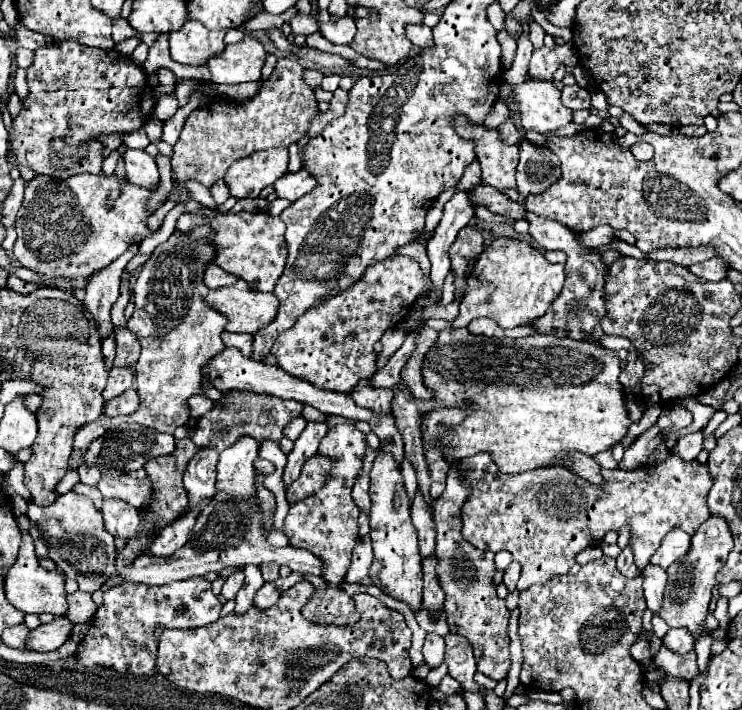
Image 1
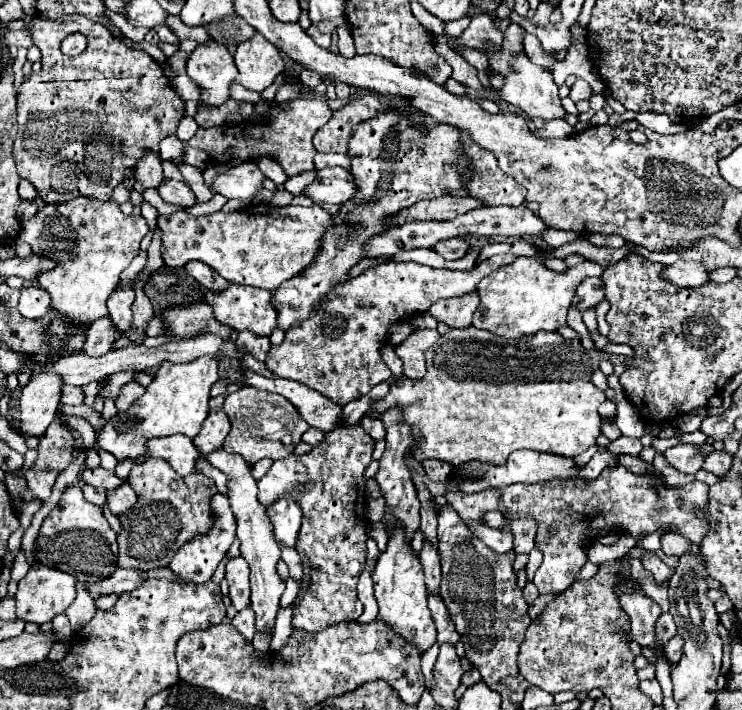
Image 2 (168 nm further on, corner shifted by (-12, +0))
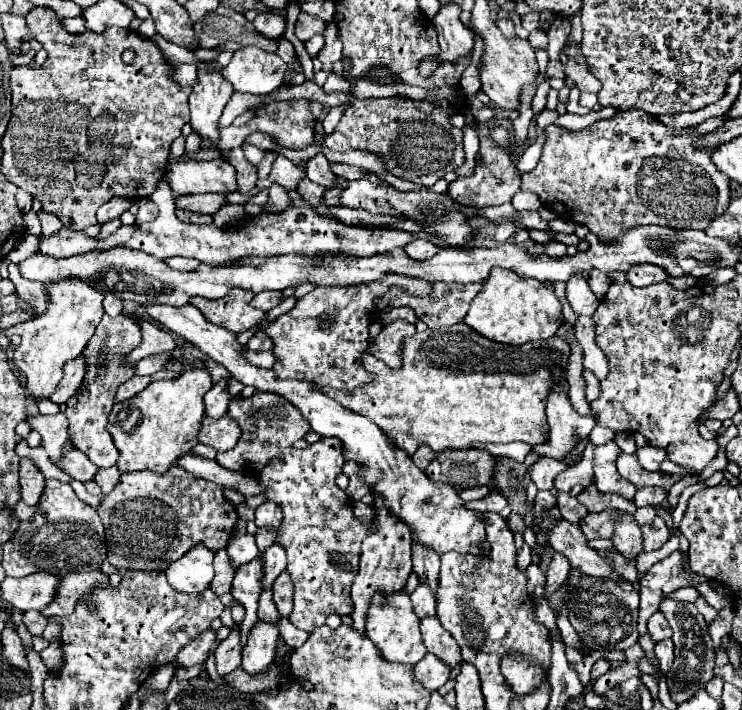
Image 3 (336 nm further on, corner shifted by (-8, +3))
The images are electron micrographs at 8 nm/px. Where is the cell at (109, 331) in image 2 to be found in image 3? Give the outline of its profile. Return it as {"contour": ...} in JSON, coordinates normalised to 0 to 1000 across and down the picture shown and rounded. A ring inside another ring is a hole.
{"contour":[[[102,503],[102,506],[94,508],[94,511],[89,511],[89,514],[86,514],[84,539],[75,545],[75,551],[73,551],[73,556],[67,559],[67,565],[78,568],[78,570],[89,568],[92,559],[94,559],[97,554],[102,554],[102,545],[108,545],[113,525],[116,525],[116,514],[113,514],[113,508],[111,508],[108,503]]]}

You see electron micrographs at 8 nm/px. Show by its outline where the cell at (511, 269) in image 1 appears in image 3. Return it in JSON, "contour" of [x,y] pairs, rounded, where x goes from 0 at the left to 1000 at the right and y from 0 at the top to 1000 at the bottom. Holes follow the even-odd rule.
{"contour":[[[666,376],[650,410],[639,418],[625,455],[655,477],[679,486],[706,486],[712,480],[741,477],[752,466],[752,446],[757,430],[741,404],[722,393],[706,393],[693,382]]]}

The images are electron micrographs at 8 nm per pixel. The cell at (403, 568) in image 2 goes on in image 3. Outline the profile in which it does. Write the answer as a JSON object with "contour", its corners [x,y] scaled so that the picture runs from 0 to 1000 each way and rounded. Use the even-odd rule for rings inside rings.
{"contour":[[[544,832],[531,835],[526,841],[515,841],[515,838],[504,841],[501,855],[496,858],[493,894],[509,911],[515,928],[523,928],[526,934],[561,937],[574,923],[574,911],[571,911],[569,894],[566,894],[566,875],[558,866],[553,841]],[[515,849],[520,849],[520,852],[515,852]]]}

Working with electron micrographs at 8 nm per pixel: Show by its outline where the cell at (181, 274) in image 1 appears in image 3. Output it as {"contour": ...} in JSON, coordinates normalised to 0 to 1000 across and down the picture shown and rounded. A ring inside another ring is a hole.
{"contour":[[[256,520],[237,537],[205,537],[183,559],[156,568],[146,590],[146,607],[162,635],[162,666],[194,661],[221,666],[243,646],[243,641],[253,638],[267,624],[264,615],[275,587],[272,559],[283,545],[286,534],[278,520]]]}

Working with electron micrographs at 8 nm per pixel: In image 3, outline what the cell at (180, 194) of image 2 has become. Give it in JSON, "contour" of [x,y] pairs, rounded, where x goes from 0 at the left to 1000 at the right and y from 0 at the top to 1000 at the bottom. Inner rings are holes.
{"contour":[[[245,275],[237,280],[237,292],[240,294],[251,294],[251,297],[261,297],[261,300],[280,300],[288,303],[291,297],[296,297],[305,289],[305,277],[307,275]]]}

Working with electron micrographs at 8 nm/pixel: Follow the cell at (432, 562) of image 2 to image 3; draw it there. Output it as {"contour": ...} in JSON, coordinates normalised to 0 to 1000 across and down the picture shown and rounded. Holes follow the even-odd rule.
{"contour":[[[566,821],[563,830],[553,838],[553,844],[555,844],[555,855],[558,855],[563,872],[588,869],[588,841],[577,824]]]}

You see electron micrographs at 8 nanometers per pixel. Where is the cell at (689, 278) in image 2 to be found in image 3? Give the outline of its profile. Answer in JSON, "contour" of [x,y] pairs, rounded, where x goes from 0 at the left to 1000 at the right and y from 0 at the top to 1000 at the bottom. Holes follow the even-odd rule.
{"contour":[[[860,373],[860,376],[849,376],[846,385],[846,399],[852,399],[854,404],[873,404],[879,399],[892,399],[900,393],[900,387],[895,385],[895,379],[889,379],[887,373]]]}

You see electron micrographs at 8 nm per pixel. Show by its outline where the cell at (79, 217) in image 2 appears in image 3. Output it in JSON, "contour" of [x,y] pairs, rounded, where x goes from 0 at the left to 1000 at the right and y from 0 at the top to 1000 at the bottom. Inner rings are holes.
{"contour":[[[81,393],[75,399],[67,399],[65,413],[67,413],[67,424],[65,424],[65,438],[59,444],[1,466],[11,477],[18,472],[30,475],[30,483],[22,489],[16,500],[16,508],[35,528],[38,534],[35,548],[40,551],[46,565],[51,559],[67,559],[73,554],[75,542],[84,534],[86,511],[102,506],[111,497],[111,492],[116,489],[119,477],[127,472],[129,458],[140,444],[137,435],[140,415],[111,393]]]}

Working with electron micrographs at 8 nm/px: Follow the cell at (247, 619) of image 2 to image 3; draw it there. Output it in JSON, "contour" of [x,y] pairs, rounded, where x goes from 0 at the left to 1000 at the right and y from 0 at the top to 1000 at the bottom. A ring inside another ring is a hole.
{"contour":[[[321,880],[310,889],[310,894],[294,908],[294,914],[288,917],[291,925],[291,945],[296,954],[313,948],[315,942],[323,939],[323,923],[326,923],[326,911],[323,911],[323,889]]]}

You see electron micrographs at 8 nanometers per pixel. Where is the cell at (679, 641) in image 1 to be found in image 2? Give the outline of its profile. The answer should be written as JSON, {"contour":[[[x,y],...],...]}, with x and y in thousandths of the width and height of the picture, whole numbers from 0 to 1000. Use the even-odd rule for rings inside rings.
{"contour":[[[911,893],[908,899],[903,899],[903,901],[898,904],[895,918],[898,918],[900,930],[903,930],[903,927],[919,927],[919,907],[922,907],[922,901],[916,899],[916,893]]]}

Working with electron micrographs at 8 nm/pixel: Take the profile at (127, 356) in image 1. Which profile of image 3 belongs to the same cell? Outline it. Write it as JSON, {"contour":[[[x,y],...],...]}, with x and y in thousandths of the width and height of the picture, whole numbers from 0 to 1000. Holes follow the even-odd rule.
{"contour":[[[143,415],[137,430],[140,430],[140,438],[143,438],[146,444],[151,444],[151,446],[156,446],[156,444],[164,441],[164,424],[162,424],[156,415]]]}

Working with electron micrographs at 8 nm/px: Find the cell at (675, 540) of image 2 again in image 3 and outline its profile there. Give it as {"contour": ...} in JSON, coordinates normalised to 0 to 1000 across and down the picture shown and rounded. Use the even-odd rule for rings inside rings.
{"contour":[[[884,728],[876,739],[865,739],[863,745],[868,754],[868,776],[889,773],[903,759],[903,748],[889,728]]]}

